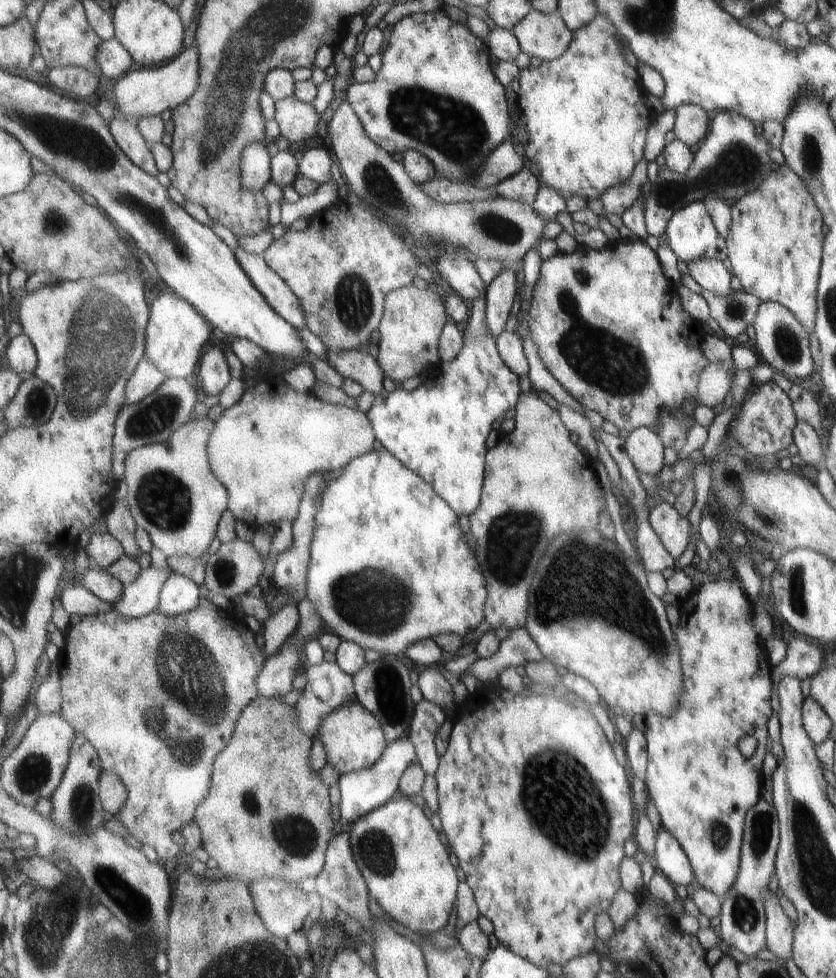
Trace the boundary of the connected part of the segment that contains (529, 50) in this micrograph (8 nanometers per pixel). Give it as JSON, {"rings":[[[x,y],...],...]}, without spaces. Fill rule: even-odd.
{"rings":[[[535,8],[531,9],[531,12],[514,28],[513,32],[519,39],[524,53],[537,56],[547,62],[561,58],[574,42],[574,31],[566,25],[561,14],[543,14]]]}

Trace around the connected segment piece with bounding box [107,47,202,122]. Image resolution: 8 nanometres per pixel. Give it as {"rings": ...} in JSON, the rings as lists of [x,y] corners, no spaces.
{"rings":[[[198,47],[184,48],[179,56],[155,67],[136,66],[127,73],[107,97],[113,99],[120,110],[119,116],[137,121],[141,117],[160,115],[165,110],[176,109],[198,92],[202,72]]]}

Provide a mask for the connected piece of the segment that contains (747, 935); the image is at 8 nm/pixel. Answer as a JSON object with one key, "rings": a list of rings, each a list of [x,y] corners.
{"rings":[[[759,801],[748,810],[744,818],[743,846],[741,848],[738,876],[734,886],[724,894],[720,901],[719,933],[720,940],[731,948],[736,948],[747,957],[757,956],[757,952],[766,946],[763,938],[765,906],[763,889],[767,887],[778,845],[778,822],[772,803]]]}

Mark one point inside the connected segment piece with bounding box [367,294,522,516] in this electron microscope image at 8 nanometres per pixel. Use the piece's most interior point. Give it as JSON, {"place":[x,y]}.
{"place":[440,429]}

